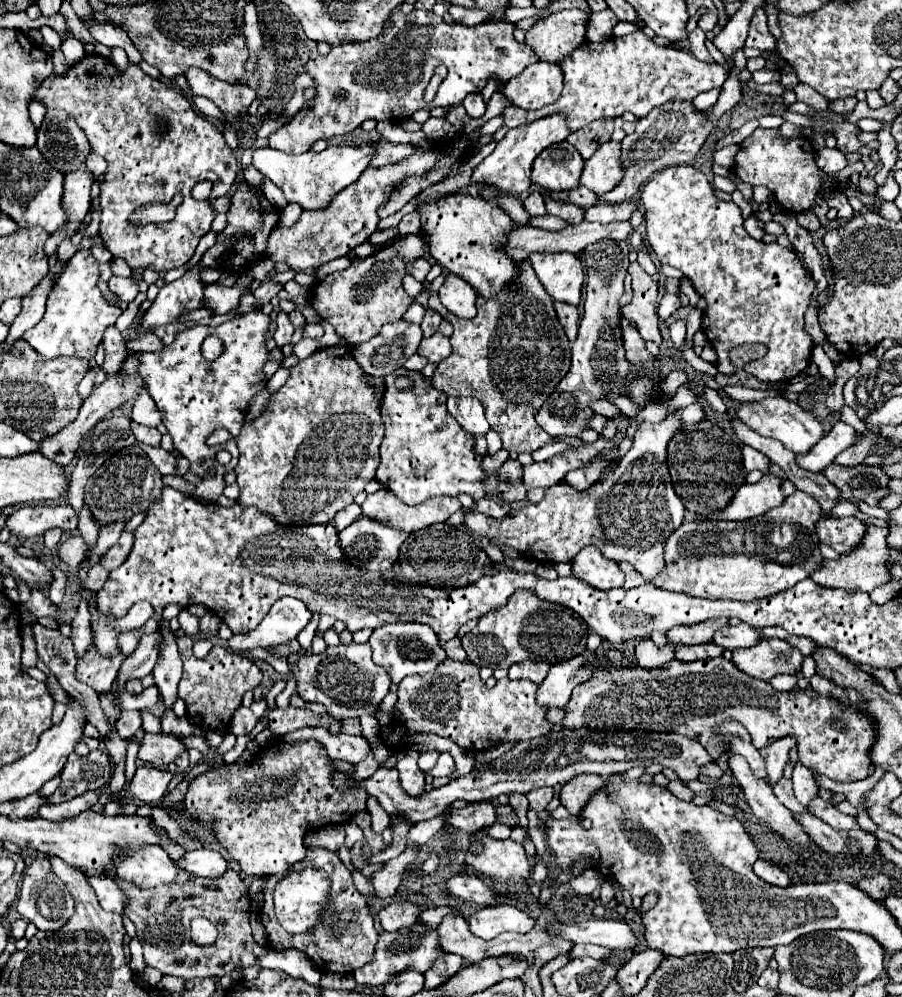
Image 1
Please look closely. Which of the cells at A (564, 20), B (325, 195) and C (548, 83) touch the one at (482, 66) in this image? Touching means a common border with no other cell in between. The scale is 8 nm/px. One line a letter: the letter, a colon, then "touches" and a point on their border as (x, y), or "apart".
A: touches (533, 50)
B: touches (288, 153)
C: touches (519, 73)

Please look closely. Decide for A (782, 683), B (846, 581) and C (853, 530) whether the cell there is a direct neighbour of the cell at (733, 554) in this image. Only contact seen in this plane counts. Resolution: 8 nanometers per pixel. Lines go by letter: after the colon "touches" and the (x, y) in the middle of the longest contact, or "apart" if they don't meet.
A: apart
B: touches (817, 569)
C: touches (815, 520)

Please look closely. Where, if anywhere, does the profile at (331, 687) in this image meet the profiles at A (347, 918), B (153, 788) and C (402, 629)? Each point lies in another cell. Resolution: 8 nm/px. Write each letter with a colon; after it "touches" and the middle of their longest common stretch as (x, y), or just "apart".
A: apart
B: apart
C: touches (377, 663)

